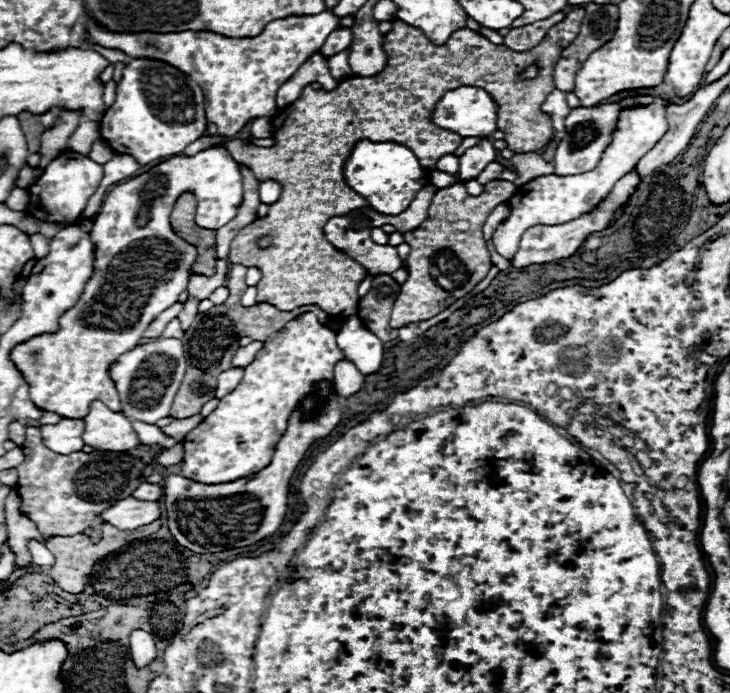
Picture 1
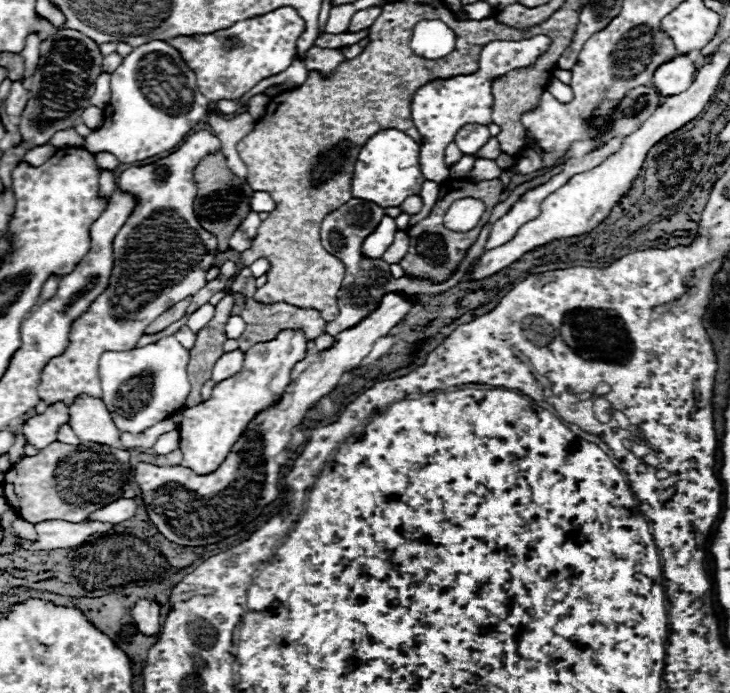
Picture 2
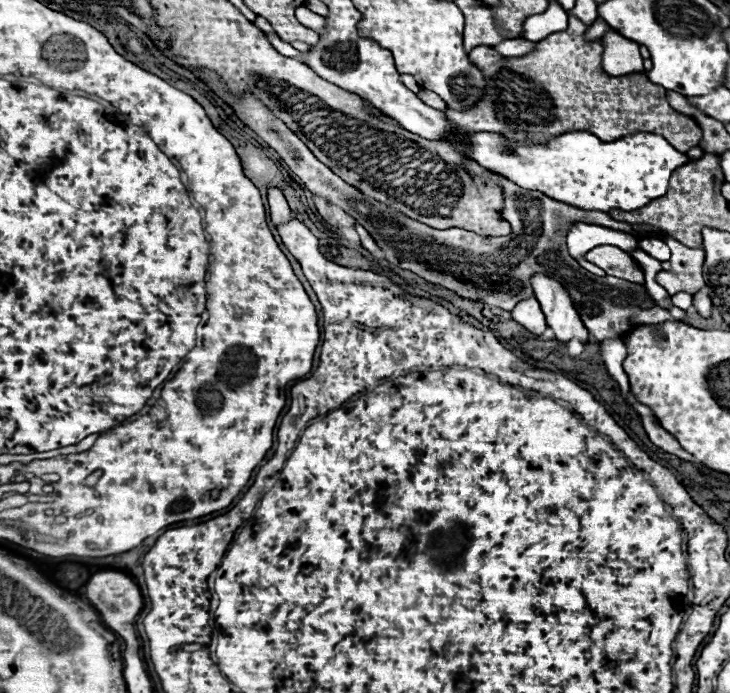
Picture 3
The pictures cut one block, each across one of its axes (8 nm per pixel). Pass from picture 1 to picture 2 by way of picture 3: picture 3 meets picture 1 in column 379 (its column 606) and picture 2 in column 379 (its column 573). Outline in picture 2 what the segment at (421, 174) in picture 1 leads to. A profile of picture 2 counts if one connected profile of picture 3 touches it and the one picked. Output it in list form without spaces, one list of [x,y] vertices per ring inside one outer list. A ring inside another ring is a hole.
[[[394,128],[380,130],[366,142],[366,146],[358,154],[352,178],[352,196],[370,200],[382,208],[392,208],[400,206],[408,196],[420,194],[424,176],[418,166],[418,154],[420,146],[408,134]]]

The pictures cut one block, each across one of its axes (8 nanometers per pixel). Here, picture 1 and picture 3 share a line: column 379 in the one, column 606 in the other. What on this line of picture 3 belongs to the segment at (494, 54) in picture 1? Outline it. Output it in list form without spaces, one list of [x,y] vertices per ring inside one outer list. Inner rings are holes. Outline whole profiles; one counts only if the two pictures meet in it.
[[[570,16],[568,30],[554,32],[540,40],[538,48],[522,58],[502,58],[488,46],[474,48],[468,60],[484,72],[484,96],[476,106],[466,110],[446,108],[446,118],[468,134],[476,130],[496,132],[504,134],[508,142],[524,144],[546,144],[564,132],[584,130],[600,140],[618,140],[636,132],[652,132],[666,138],[684,154],[696,146],[702,138],[702,130],[692,118],[670,108],[666,90],[652,84],[644,72],[608,76],[600,66],[602,42],[584,40],[586,30],[588,26]]]

